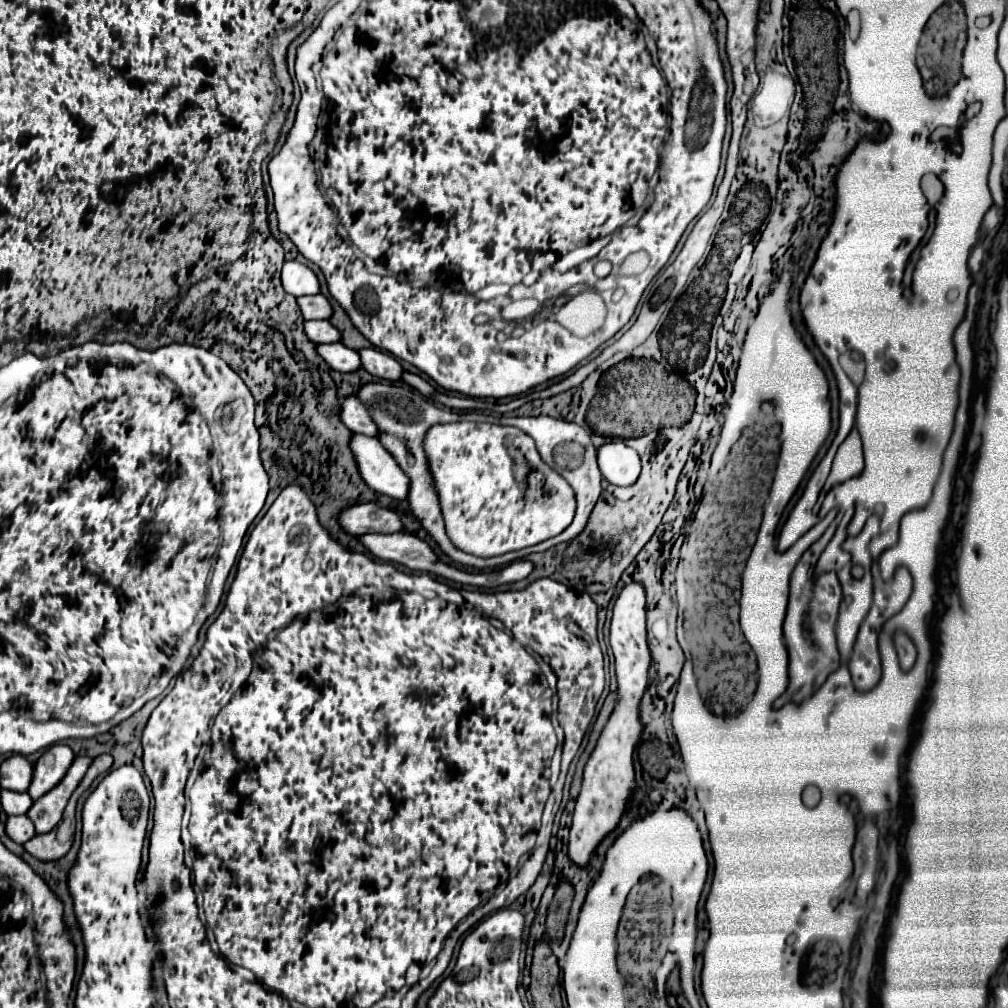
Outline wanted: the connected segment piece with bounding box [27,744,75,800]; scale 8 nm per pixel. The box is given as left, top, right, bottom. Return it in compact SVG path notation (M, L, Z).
M55 744L49 748L37 762L35 762L35 772L33 772L33 784L29 786L29 796L33 800L41 798L45 792L53 790L69 770L71 762L75 760L75 754L69 746L65 744Z

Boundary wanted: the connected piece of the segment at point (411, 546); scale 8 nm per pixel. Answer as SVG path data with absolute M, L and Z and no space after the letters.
M365 534L359 538L373 556L403 564L415 572L429 572L435 562L439 562L433 548L415 534Z

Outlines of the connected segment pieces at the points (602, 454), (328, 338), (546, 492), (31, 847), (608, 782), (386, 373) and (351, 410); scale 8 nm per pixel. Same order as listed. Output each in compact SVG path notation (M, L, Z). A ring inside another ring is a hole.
M615 440L597 448L597 462L603 478L615 486L631 486L641 474L641 458L625 442Z
M327 320L305 322L305 332L315 344L321 344L321 342L331 344L331 342L339 342L341 340L341 332L333 324L329 324Z
M477 422L437 424L427 432L425 452L429 460L429 470L435 476L435 488L441 496L441 508L449 538L453 540L453 544L457 544L457 548L463 548L473 556L489 558L535 546L561 534L573 522L577 508L573 488L569 488L569 482L541 460L533 438L513 426Z
M51 830L49 834L35 834L33 840L29 840L25 844L25 850L39 860L59 860L69 852L71 844L73 844L73 840L59 842L57 832Z
M641 582L627 584L619 598L615 600L613 620L611 620L611 650L615 654L615 674L617 674L617 704L597 740L595 750L591 752L585 772L583 786L575 802L573 824L569 830L569 860L587 868L595 848L601 840L619 826L621 816L633 796L635 790L635 768L633 768L633 752L640 743L643 724L639 716L639 706L643 694L649 686L649 666L651 666L651 650L647 642L647 598Z
M367 348L367 350L359 350L361 352L361 362L363 362L363 368L373 374L373 376L379 376L379 378L385 378L385 380L401 380L403 378L403 366L397 362L397 358L393 358L391 354L385 354L385 352L379 352L379 350L373 350L373 348Z
M349 396L341 402L341 412L339 418L343 420L343 424L355 432L355 434L365 434L365 436L379 436L377 434L377 426L369 414L369 410L365 408L365 404L361 400L357 400L355 396Z

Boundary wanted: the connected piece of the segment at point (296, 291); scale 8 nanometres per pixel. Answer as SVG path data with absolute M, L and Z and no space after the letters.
M295 260L283 264L281 280L283 280L285 292L289 292L293 296L311 296L311 294L319 294L319 290L321 290L315 272Z

